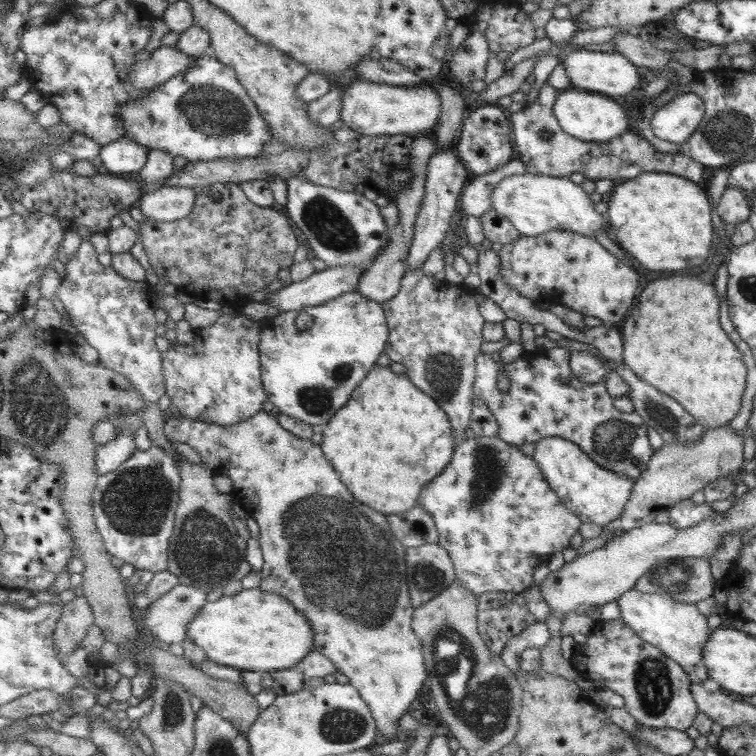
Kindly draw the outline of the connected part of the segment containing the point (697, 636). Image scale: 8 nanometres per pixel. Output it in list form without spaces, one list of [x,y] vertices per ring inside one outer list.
[[[631,587],[615,600],[620,608],[620,617],[642,640],[657,646],[668,658],[676,661],[695,682],[708,679],[702,662],[702,647],[710,637],[707,615],[701,614],[696,605],[670,598],[662,592],[642,593]]]

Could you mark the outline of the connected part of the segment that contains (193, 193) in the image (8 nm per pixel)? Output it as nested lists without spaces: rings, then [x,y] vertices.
[[[162,185],[146,191],[137,210],[148,219],[160,222],[182,221],[193,214],[199,189]]]

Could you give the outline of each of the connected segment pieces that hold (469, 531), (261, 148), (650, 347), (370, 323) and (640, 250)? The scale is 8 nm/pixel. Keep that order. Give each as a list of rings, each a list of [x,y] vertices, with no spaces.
[[[476,436],[473,439],[466,438],[464,441],[460,442],[457,445],[457,452],[455,453],[453,461],[450,463],[449,468],[445,470],[445,474],[442,474],[436,480],[436,484],[426,486],[426,490],[422,490],[421,498],[421,506],[424,506],[436,519],[438,530],[441,534],[439,543],[450,551],[451,557],[454,559],[458,570],[458,581],[462,582],[464,586],[468,586],[470,590],[478,596],[498,591],[522,594],[526,589],[537,586],[533,578],[534,569],[540,562],[548,560],[550,554],[571,548],[570,539],[580,530],[580,526],[582,526],[583,523],[580,517],[577,517],[566,508],[565,503],[562,503],[557,493],[550,488],[547,480],[541,474],[541,468],[538,464],[534,462],[532,458],[524,455],[520,451],[519,446],[506,442],[505,439],[500,436]]]
[[[214,54],[196,59],[185,72],[160,85],[154,93],[132,99],[122,107],[122,118],[126,118],[128,138],[140,142],[151,150],[166,150],[175,156],[182,156],[187,164],[194,162],[214,162],[221,159],[248,160],[266,154],[266,146],[274,142],[273,126],[262,114],[261,107],[250,96],[234,67],[228,66]]]
[[[676,274],[670,276],[670,280],[652,280],[619,325],[626,366],[646,384],[681,403],[706,428],[712,429],[728,425],[738,414],[746,388],[742,354],[720,328],[718,310],[720,300],[712,284],[694,276]]]
[[[360,290],[346,293],[324,305],[313,306],[306,309],[306,312],[314,318],[309,329],[298,328],[298,310],[280,313],[267,320],[267,324],[262,328],[265,389],[269,391],[270,401],[279,412],[326,427],[336,416],[336,412],[340,412],[350,402],[354,390],[364,378],[369,377],[370,372],[378,365],[380,356],[386,353],[391,338],[389,314],[386,313],[383,303],[367,297]]]
[[[650,172],[625,179],[625,182],[614,186],[605,197],[608,203],[606,220],[609,235],[624,253],[628,250],[628,254],[648,270],[684,270],[700,266],[708,258],[712,246],[711,200],[707,192],[704,194],[704,190],[706,189],[702,186],[678,174]]]

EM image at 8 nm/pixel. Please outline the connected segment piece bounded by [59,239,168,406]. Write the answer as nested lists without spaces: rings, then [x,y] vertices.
[[[90,239],[82,244],[76,255],[69,257],[69,262],[65,265],[67,277],[63,280],[59,291],[59,298],[65,304],[65,310],[90,345],[94,346],[101,355],[101,362],[112,370],[126,374],[134,386],[144,394],[146,404],[159,404],[162,398],[167,396],[168,384],[164,376],[164,354],[158,350],[158,324],[156,307],[158,301],[153,286],[145,281],[134,281],[122,277],[116,268],[104,266],[100,262],[100,254],[92,246]]]

